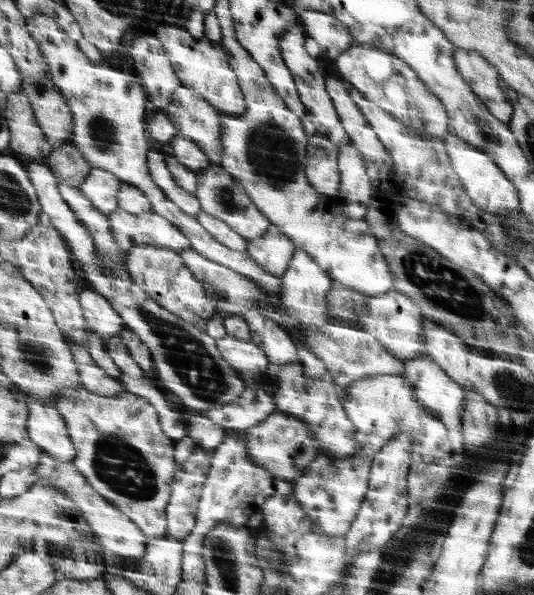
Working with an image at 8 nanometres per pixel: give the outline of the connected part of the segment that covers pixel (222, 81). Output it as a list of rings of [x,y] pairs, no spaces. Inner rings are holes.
[[[164,23],[153,33],[163,43],[170,56],[172,66],[178,71],[183,84],[192,87],[200,96],[211,103],[221,114],[244,113],[246,103],[239,87],[234,68],[224,46],[219,42],[202,37],[195,40],[186,28]]]

